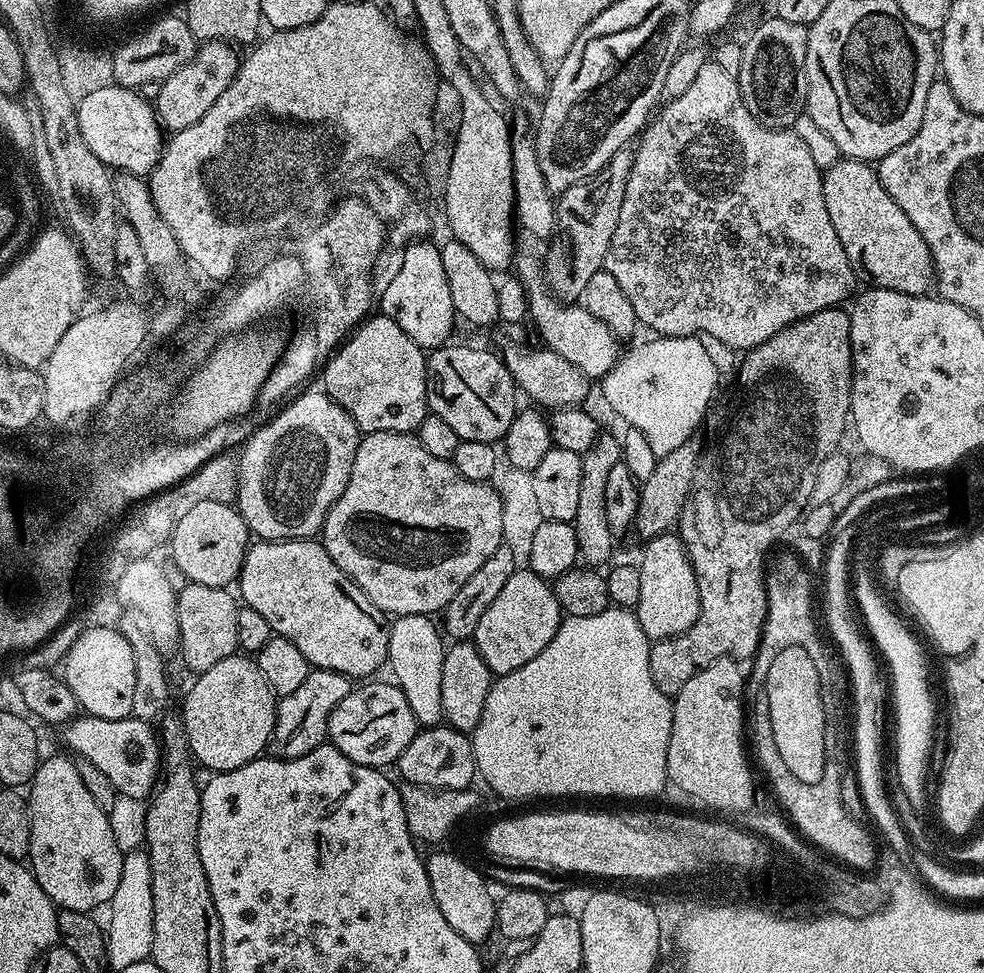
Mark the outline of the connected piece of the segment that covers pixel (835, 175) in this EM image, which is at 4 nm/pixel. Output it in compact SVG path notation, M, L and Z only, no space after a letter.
M841 158L834 166L827 168L823 178L822 194L826 198L826 211L838 234L838 242L842 242L842 250L846 250L846 258L853 273L877 288L898 290L911 296L929 295L936 282L936 264L932 261L930 246L926 246L926 238L918 234L914 222L910 222L906 214L902 214L902 206L898 206L898 202L890 198L890 194L882 186L877 169L862 160Z

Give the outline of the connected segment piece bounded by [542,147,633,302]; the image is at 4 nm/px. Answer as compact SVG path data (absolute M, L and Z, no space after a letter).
M627 147L619 148L618 151L610 158L610 162L606 162L606 166L602 170L598 170L589 180L583 180L578 182L574 186L570 186L566 191L559 193L558 199L555 201L556 205L556 227L558 229L558 235L555 237L556 245L548 252L548 257L543 257L542 271L544 273L544 280L548 283L548 291L551 295L555 296L558 300L565 302L576 302L581 299L586 290L586 282L590 282L590 278L594 278L594 274L598 274L602 271L604 263L606 262L606 254L610 250L610 242L614 238L614 230L618 226L618 214L622 214L622 198L626 194L626 182L628 181L628 175L632 169L632 157L633 153L629 151Z

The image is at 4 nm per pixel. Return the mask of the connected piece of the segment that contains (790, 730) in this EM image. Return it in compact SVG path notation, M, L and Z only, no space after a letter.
M789 646L777 655L771 671L767 682L773 701L770 730L774 730L778 755L794 778L802 782L818 782L824 773L821 765L826 749L824 724L820 724L820 696L816 696L816 668L812 668L810 654L802 646Z

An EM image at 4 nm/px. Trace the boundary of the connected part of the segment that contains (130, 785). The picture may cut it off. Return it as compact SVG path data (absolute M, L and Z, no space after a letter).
M77 715L63 725L64 744L69 753L94 762L122 796L147 801L162 776L162 753L157 729L147 720L111 720Z

